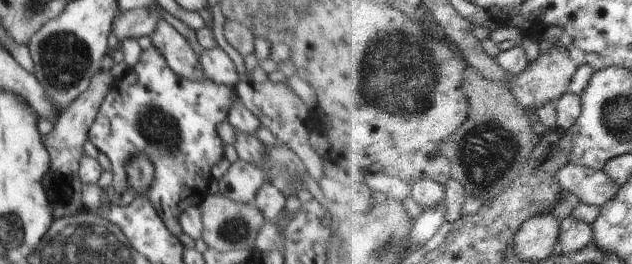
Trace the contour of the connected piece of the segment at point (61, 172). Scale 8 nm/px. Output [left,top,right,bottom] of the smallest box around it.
[42,70,117,219]

